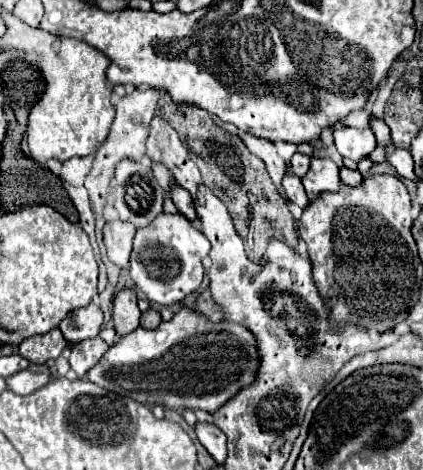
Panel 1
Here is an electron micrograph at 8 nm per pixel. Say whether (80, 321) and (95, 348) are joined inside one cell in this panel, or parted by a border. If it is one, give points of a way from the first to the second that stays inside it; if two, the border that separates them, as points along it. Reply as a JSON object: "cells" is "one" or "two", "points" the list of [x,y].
{"cells":"two","points":[[72,345],[78,344],[83,340],[95,338],[95,336],[99,335]]}

